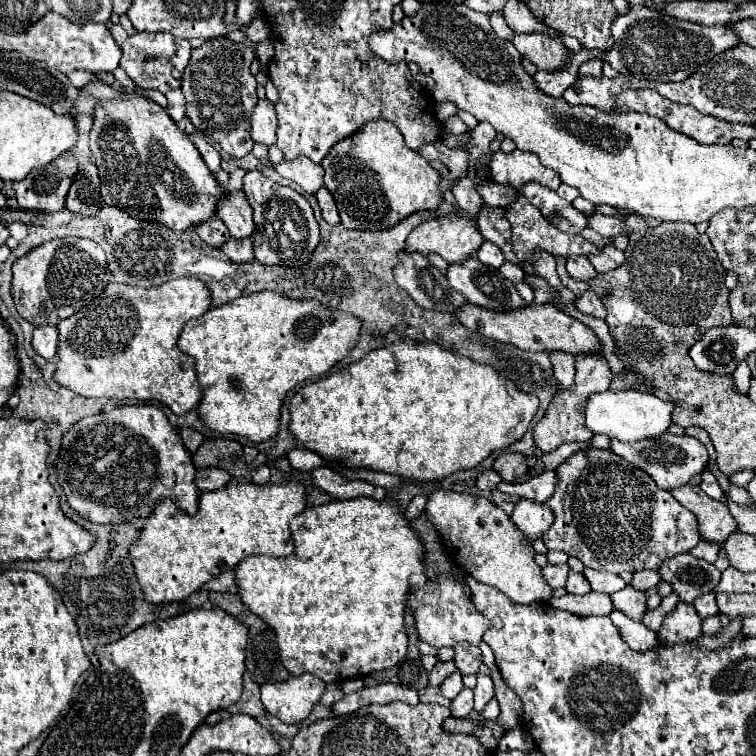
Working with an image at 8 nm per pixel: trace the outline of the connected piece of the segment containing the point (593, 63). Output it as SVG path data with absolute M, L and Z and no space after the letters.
M588 60L580 66L582 76L602 76L602 62L600 60Z

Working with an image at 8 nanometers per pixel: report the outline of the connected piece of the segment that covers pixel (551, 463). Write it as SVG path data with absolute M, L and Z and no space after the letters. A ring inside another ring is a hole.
M574 442L574 444L562 444L562 446L558 446L556 450L552 450L552 452L548 452L548 454L542 454L542 462L544 462L544 466L546 468L552 468L552 470L556 470L568 456L572 456L574 452L578 452L578 450L586 450L590 444L584 444L584 442Z

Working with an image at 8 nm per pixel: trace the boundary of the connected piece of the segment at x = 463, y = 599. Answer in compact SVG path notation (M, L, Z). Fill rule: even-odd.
M440 576L438 582L430 580L424 588L418 588L414 596L410 596L408 606L414 610L420 640L436 648L456 646L458 642L470 642L472 646L478 646L488 626L486 620L474 608L472 600L462 592L462 586L448 576Z

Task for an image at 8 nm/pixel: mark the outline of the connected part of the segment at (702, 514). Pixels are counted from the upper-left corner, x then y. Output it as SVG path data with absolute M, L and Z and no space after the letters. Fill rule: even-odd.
M680 486L672 490L672 496L698 518L698 530L704 540L724 542L736 532L736 520L730 516L724 502L712 500L702 492L700 486Z

